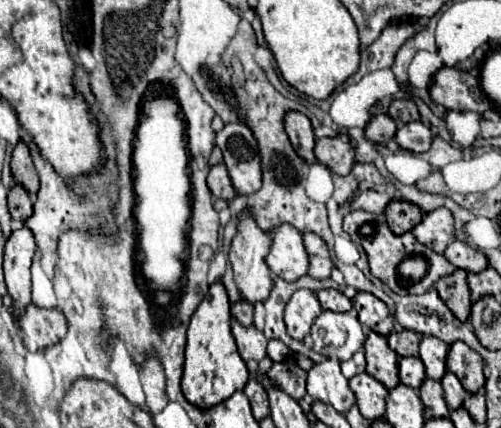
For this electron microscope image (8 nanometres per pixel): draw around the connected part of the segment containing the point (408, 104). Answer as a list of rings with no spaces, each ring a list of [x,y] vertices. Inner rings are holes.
[[[396,99],[390,103],[388,115],[396,121],[396,123],[410,123],[410,121],[418,121],[420,113],[414,105],[414,101],[410,99]]]

